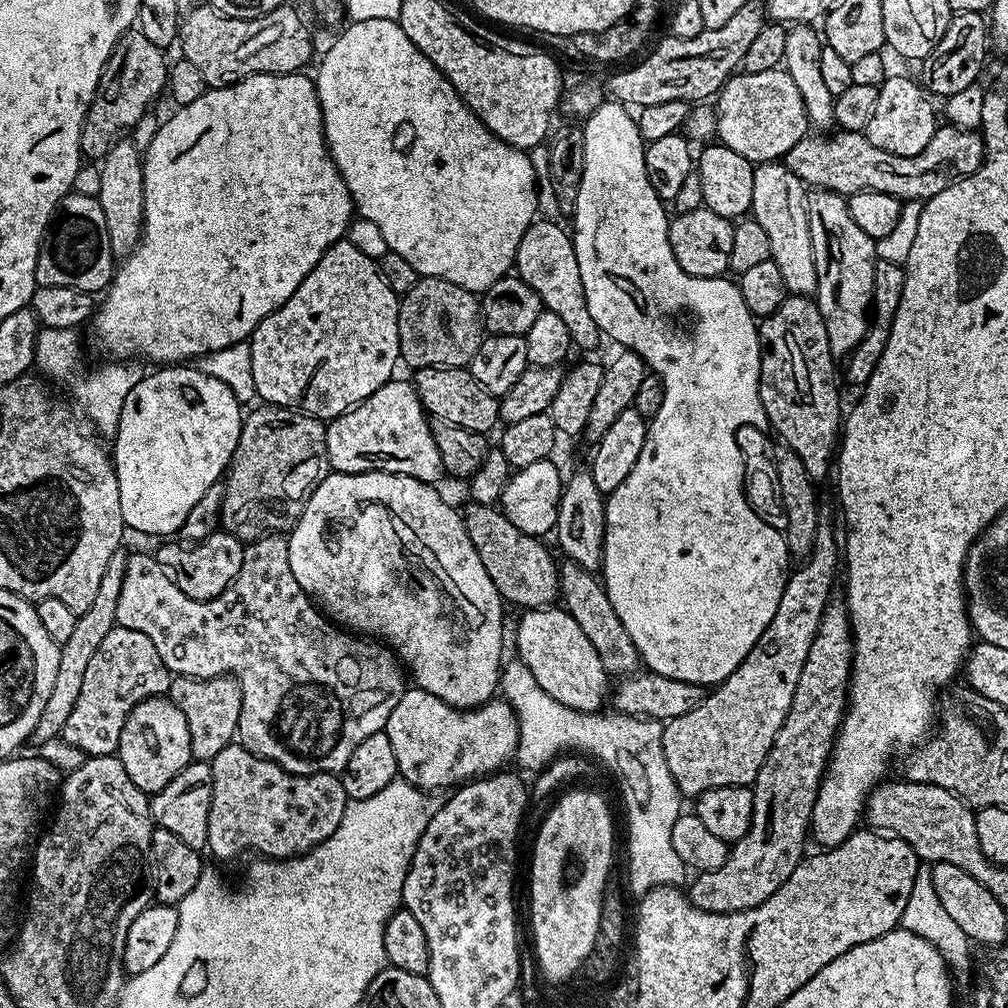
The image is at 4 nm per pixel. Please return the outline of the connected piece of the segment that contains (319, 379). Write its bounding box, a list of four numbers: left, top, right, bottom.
[250,238,401,422]

